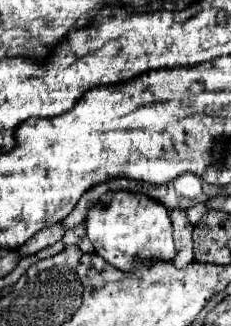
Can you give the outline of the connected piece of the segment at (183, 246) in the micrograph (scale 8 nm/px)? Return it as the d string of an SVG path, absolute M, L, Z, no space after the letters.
M181 208L171 210L171 220L173 220L173 238L177 248L177 258L173 260L173 264L183 268L189 262L193 262L193 226L187 218L187 210Z

